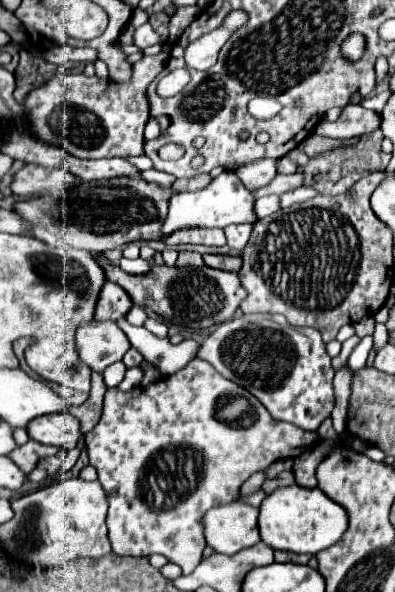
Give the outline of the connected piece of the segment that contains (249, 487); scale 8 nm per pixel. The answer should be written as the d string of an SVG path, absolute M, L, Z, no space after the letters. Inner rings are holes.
M258 472L258 474L252 474L244 484L242 484L242 488L240 488L240 494L238 494L238 498L246 498L246 496L250 496L250 494L254 494L256 490L260 490L260 486L262 486L262 482L264 482L264 472Z

